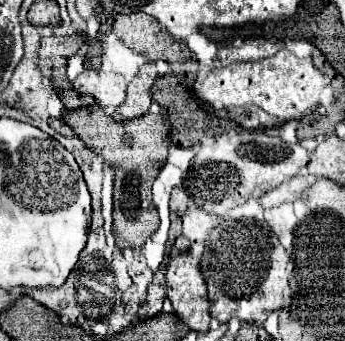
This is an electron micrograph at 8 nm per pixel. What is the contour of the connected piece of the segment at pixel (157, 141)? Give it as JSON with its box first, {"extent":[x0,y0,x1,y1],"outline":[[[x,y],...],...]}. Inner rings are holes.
{"extent":[63,104,171,234],"outline":[[[91,104],[77,110],[63,110],[63,122],[87,144],[89,150],[103,156],[103,160],[115,168],[115,192],[113,192],[113,234],[153,234],[157,230],[157,210],[151,204],[151,182],[165,164],[171,128],[163,112],[151,116],[149,112],[137,120],[115,122],[103,112],[101,106]]]}

